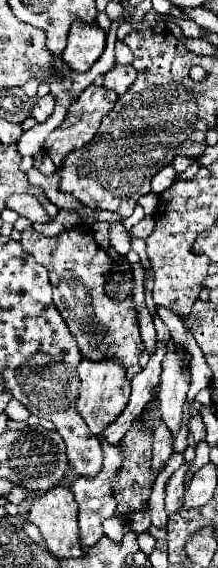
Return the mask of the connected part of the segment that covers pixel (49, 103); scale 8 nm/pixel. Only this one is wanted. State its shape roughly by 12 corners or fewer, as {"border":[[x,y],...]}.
{"border":[[49,93],[33,107],[33,117],[43,123],[55,111],[55,97]]}

